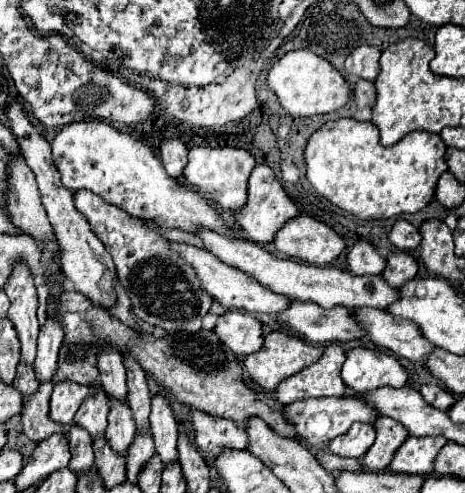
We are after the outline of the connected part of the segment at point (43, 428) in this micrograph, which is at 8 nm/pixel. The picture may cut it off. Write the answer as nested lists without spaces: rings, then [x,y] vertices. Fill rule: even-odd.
[[[45,382],[39,386],[37,394],[23,400],[23,432],[33,442],[43,442],[51,434],[67,434],[67,426],[59,426],[49,418],[49,398],[53,384]]]

